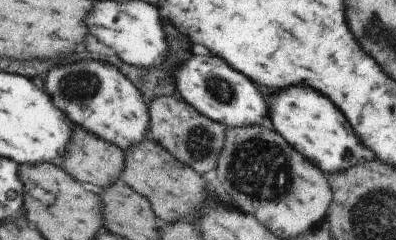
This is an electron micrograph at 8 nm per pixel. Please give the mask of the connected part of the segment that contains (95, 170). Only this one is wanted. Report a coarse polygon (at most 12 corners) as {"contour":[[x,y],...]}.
{"contour":[[74,125],[56,163],[94,190],[123,169],[123,151]]}

